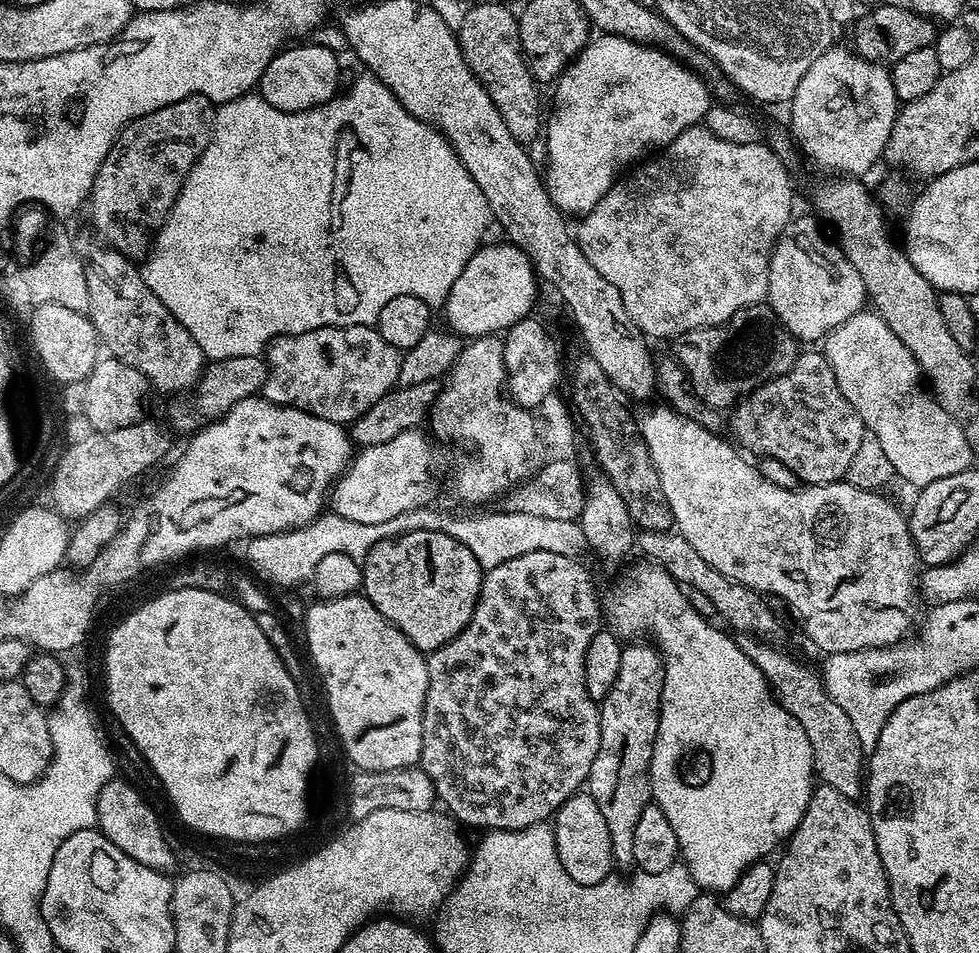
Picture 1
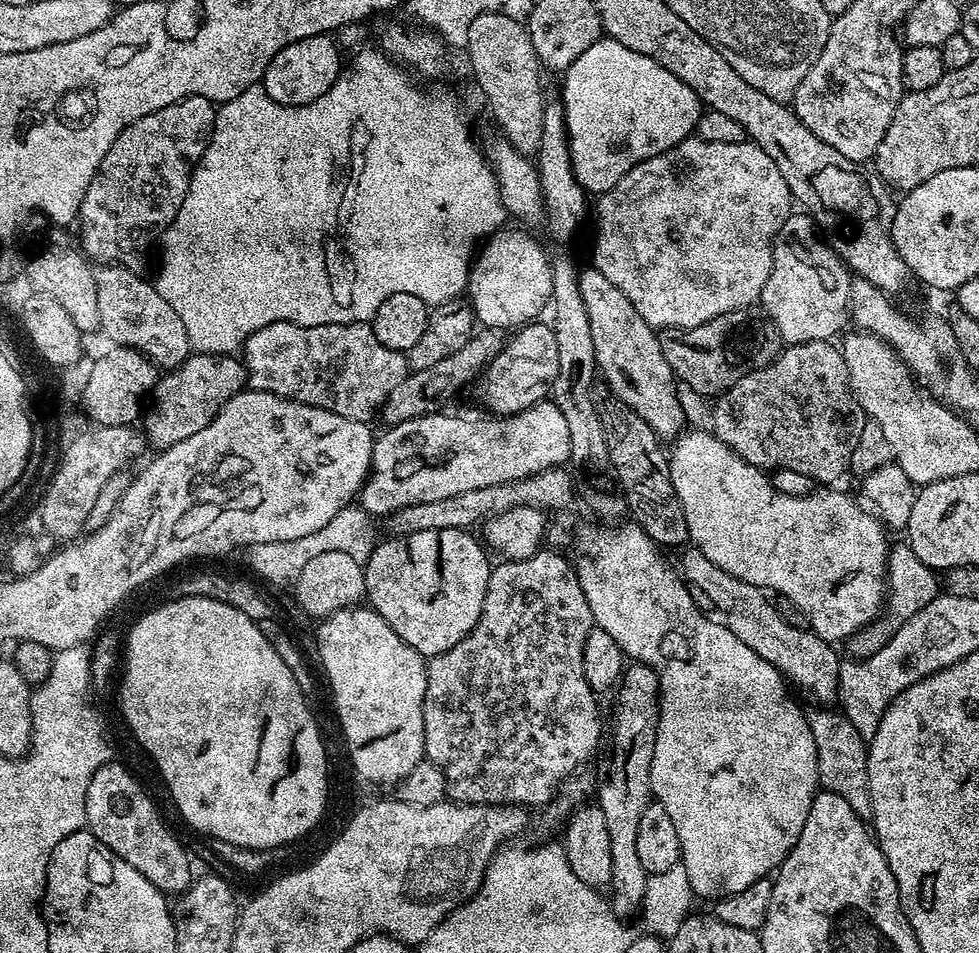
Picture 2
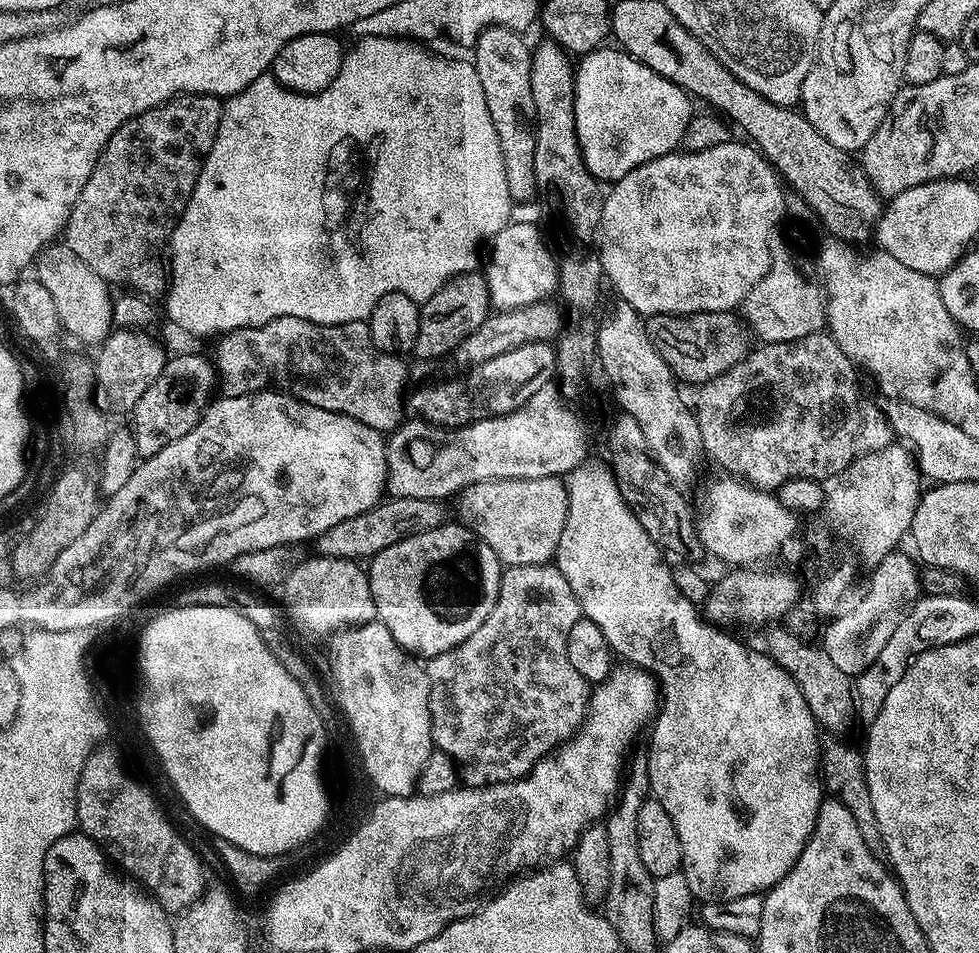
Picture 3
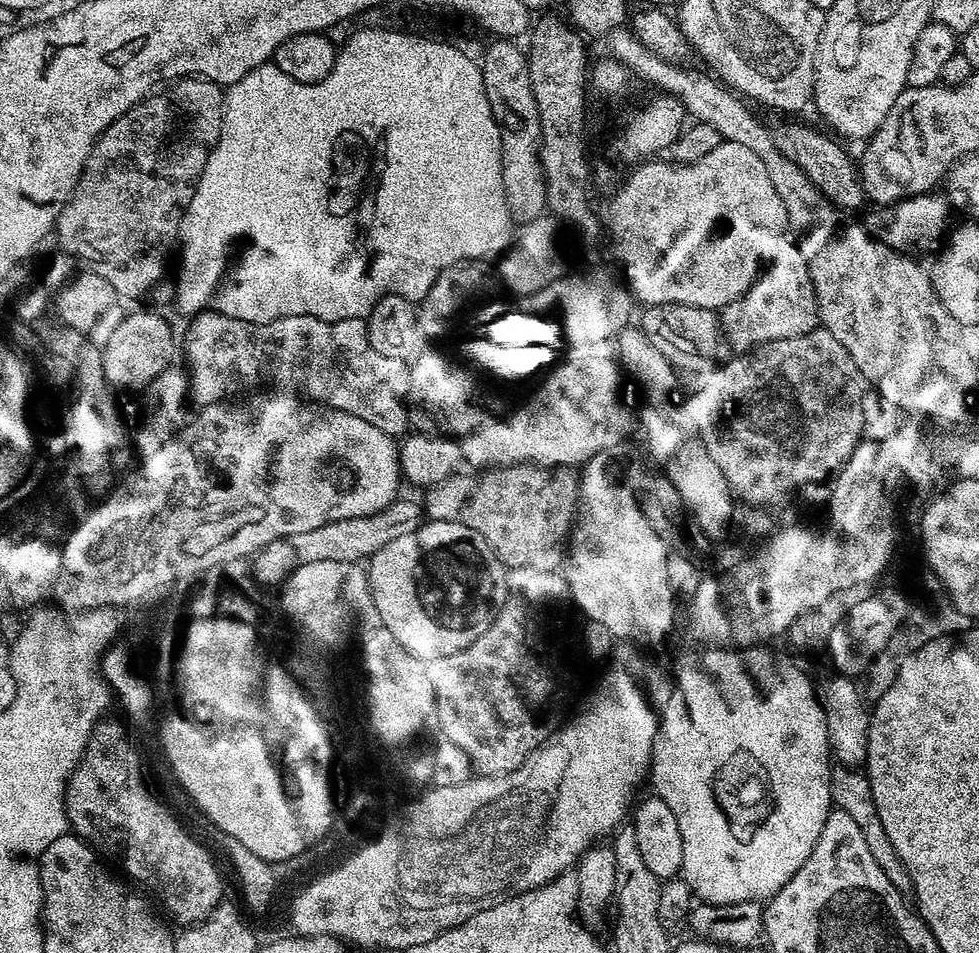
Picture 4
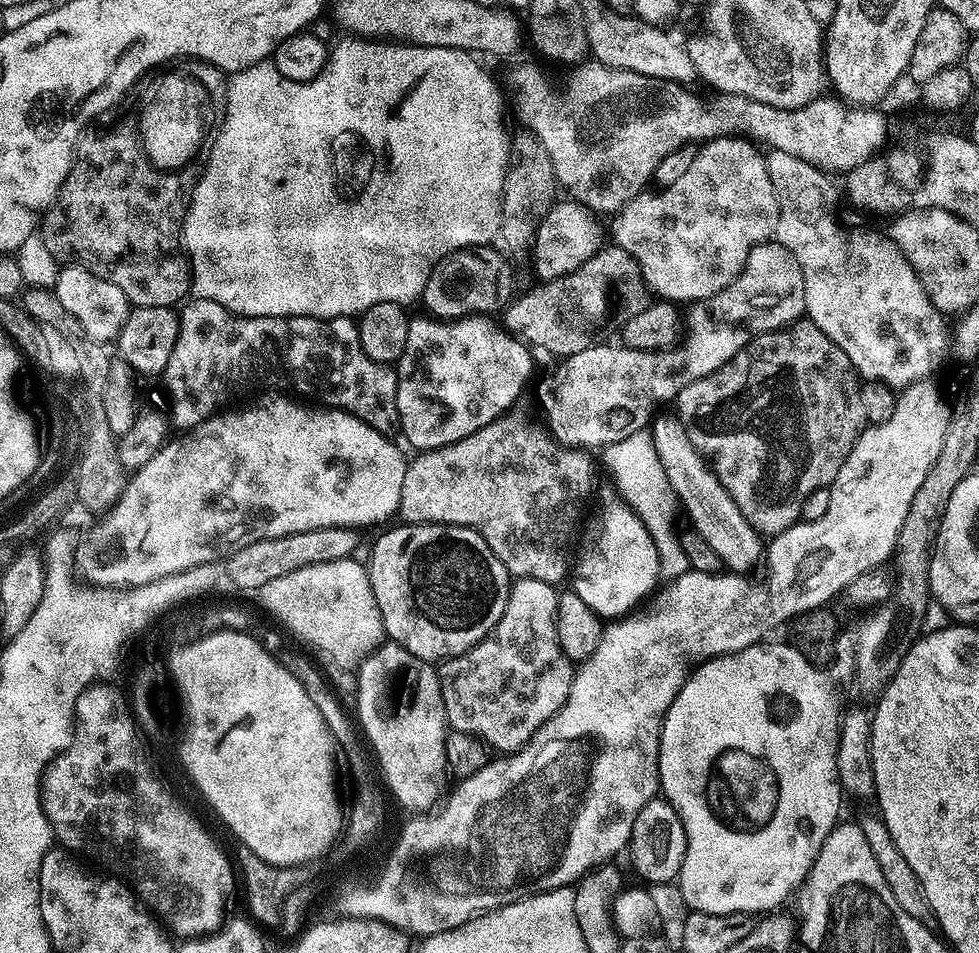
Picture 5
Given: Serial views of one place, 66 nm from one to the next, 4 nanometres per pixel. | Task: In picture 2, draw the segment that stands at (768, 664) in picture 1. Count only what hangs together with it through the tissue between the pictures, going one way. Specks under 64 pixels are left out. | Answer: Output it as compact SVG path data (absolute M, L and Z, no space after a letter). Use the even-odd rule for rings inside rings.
M816 706L813 709L813 712L807 713L808 735L814 738L819 787L823 791L839 794L850 806L854 806L854 814L858 814L866 822L871 821L868 741L862 738L862 734L858 734L858 730L854 730L854 722L850 722L843 711L832 706Z

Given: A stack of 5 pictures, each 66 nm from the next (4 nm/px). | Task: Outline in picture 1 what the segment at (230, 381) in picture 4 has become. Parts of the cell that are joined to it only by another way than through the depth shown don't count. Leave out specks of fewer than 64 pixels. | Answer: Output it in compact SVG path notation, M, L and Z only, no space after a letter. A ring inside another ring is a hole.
M351 324L345 328L319 328L306 330L293 336L278 336L266 348L268 380L262 392L270 402L297 408L312 416L326 418L335 424L351 425L378 398L397 387L400 378L401 349L387 344L371 324Z

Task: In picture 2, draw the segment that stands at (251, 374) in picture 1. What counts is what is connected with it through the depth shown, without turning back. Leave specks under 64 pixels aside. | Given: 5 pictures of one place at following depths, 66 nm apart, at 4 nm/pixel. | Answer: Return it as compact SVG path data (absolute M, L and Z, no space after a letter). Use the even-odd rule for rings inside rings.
M211 352L189 354L176 368L165 371L150 393L150 403L142 416L142 435L147 447L163 450L178 446L178 442L210 426L226 402L245 391L247 378L248 371L243 361L235 355Z

